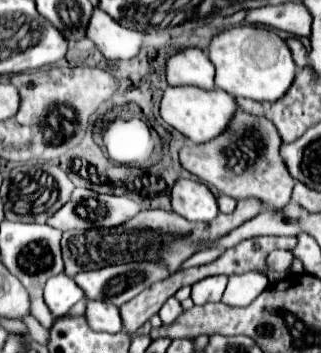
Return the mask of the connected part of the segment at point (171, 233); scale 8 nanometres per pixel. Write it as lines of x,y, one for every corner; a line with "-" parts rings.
239,200
231,214
219,214
211,224
195,224
183,220
175,212
165,210
141,210
137,216
115,228
95,228
95,230
67,230
61,238
65,274
73,276
83,270
97,270
113,264
127,262
161,262
169,272
177,272
181,264
195,252
203,250
207,244
217,242
243,222
251,220
261,212
259,200

